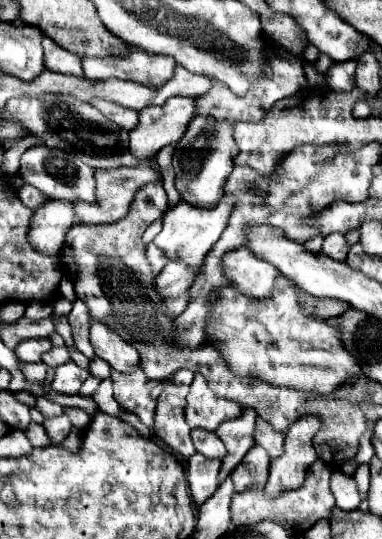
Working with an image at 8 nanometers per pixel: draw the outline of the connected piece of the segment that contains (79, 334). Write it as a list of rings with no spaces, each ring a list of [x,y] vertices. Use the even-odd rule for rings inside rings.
[[[75,300],[73,302],[73,310],[71,310],[71,314],[67,318],[69,318],[69,324],[71,324],[71,334],[73,334],[77,350],[81,350],[89,360],[93,360],[95,352],[93,352],[91,342],[89,342],[91,316],[89,316],[87,306],[81,300]]]

